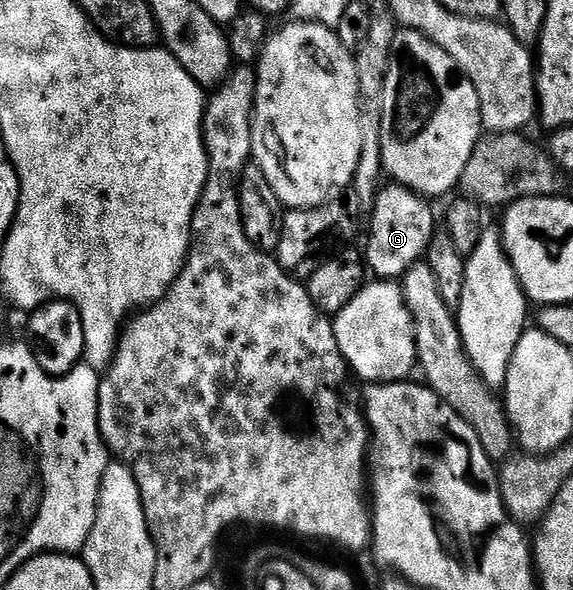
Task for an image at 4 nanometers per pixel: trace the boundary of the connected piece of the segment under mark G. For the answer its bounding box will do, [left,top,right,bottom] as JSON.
[365,183,437,279]

